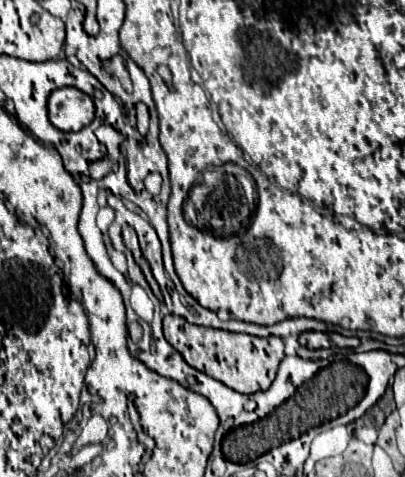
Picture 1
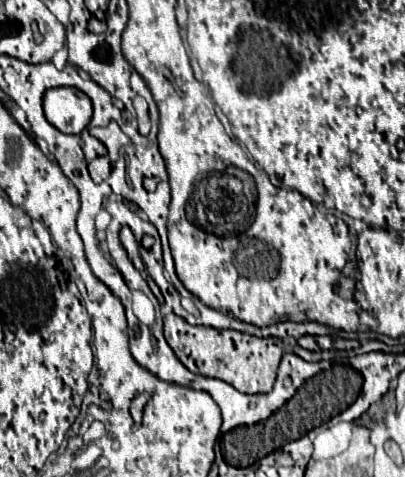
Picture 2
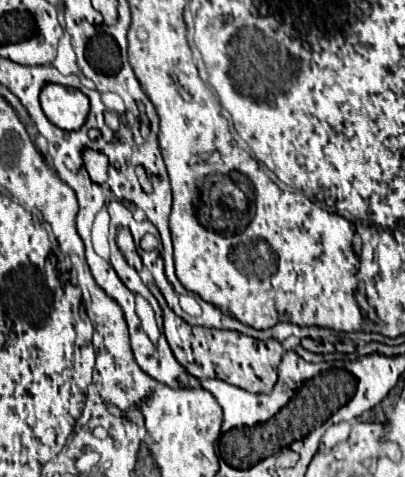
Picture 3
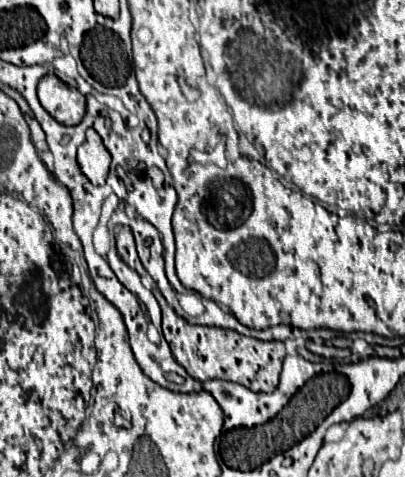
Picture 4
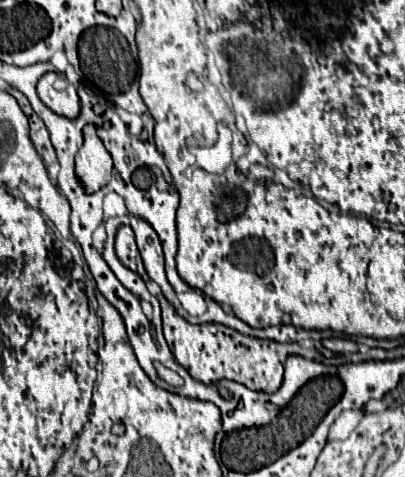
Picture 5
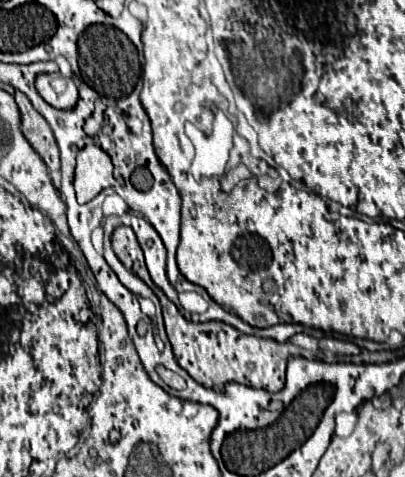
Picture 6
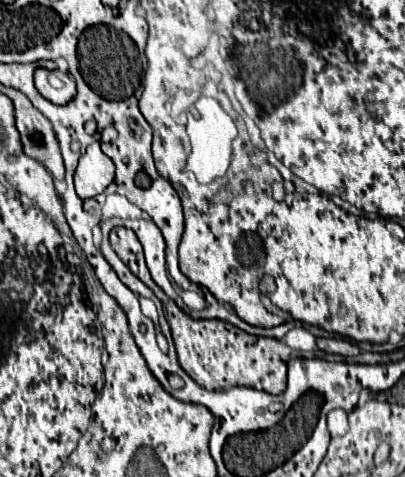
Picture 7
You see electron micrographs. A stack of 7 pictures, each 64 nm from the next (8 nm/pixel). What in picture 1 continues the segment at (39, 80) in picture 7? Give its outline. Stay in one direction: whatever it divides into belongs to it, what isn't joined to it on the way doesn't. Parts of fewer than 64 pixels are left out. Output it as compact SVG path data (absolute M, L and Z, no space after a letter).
M58 88L48 98L48 118L62 132L78 132L94 120L94 102L78 88Z

